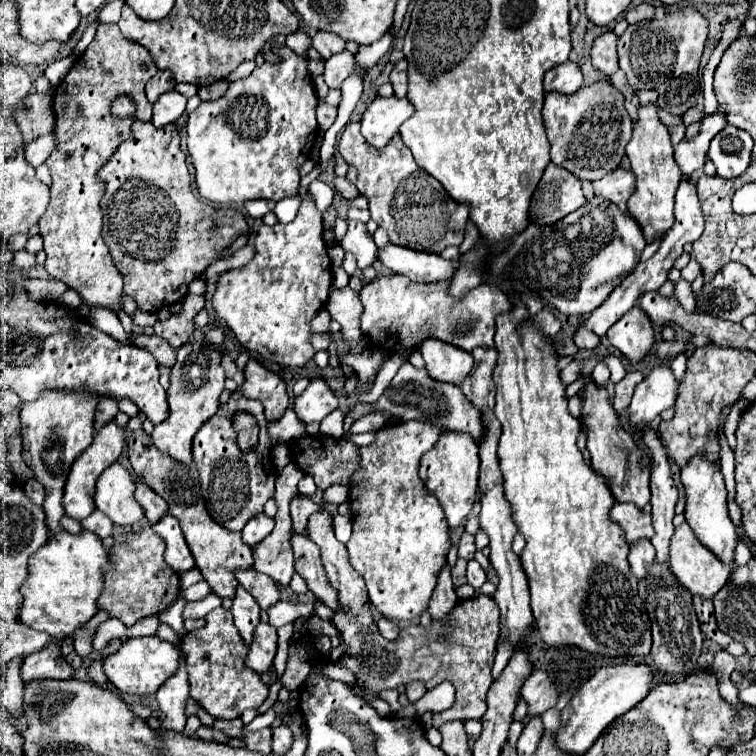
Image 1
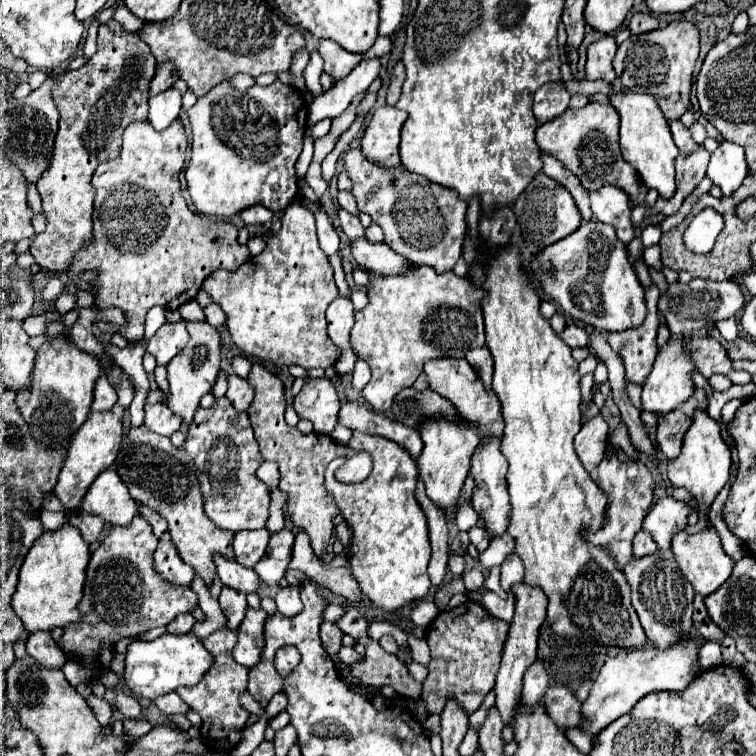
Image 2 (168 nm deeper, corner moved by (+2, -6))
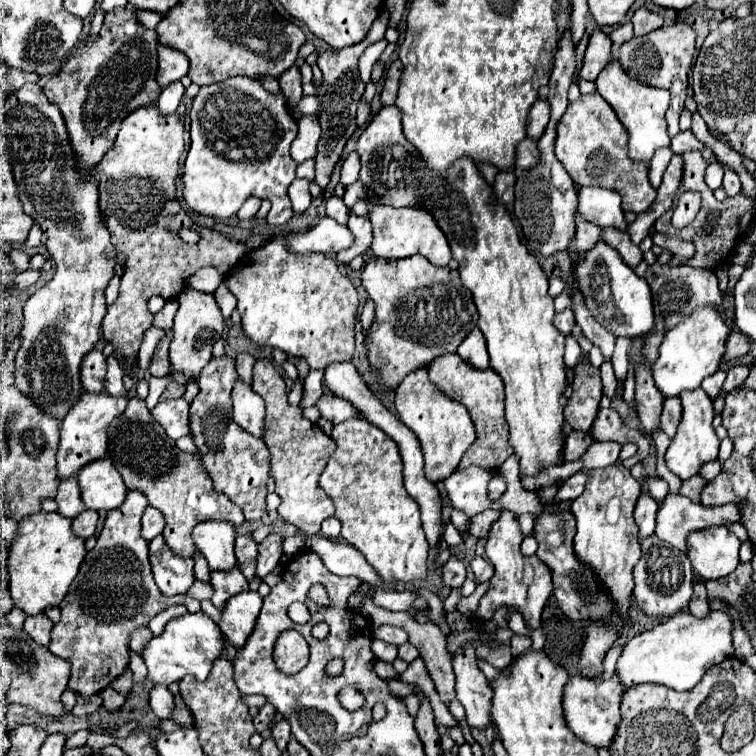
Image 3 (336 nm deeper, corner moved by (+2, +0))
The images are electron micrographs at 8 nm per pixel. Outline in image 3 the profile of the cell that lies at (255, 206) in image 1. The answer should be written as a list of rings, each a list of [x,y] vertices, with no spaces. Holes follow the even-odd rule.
[[[249,197],[249,199],[243,203],[243,207],[239,209],[237,217],[239,217],[239,219],[253,219],[253,217],[257,215],[257,211],[259,211],[259,205],[261,205],[261,199]]]

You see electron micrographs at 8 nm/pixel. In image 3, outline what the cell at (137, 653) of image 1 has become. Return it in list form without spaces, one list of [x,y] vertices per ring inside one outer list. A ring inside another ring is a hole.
[[[185,613],[169,621],[165,633],[161,637],[153,637],[145,645],[143,659],[149,669],[147,679],[153,685],[171,685],[175,681],[181,681],[185,675],[195,675],[197,681],[203,681],[209,675],[213,661],[223,653],[223,649],[223,633],[205,613]]]

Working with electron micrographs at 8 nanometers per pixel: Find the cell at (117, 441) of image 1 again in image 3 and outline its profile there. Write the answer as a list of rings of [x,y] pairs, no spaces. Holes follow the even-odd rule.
[[[83,391],[83,397],[79,397],[79,405],[67,413],[67,417],[61,421],[61,441],[57,451],[57,469],[59,477],[71,477],[77,475],[79,469],[99,457],[107,451],[107,429],[115,417],[119,417],[127,407],[127,397],[113,397],[109,393],[87,393]]]

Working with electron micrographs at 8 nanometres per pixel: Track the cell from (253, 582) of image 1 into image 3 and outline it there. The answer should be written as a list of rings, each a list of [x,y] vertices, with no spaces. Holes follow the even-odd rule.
[[[201,521],[193,529],[193,543],[199,553],[207,557],[207,563],[213,571],[227,571],[237,565],[233,543],[235,543],[235,525],[229,521]]]

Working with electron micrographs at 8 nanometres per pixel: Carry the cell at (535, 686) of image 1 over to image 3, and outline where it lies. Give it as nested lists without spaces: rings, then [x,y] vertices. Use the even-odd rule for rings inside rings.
[[[581,675],[571,677],[569,683],[565,685],[565,695],[563,695],[563,711],[565,711],[565,719],[569,729],[583,739],[587,745],[593,747],[611,747],[611,741],[615,737],[615,729],[619,727],[621,721],[621,697],[623,697],[625,689],[623,685],[619,685],[619,677],[613,675],[609,681],[589,681]]]

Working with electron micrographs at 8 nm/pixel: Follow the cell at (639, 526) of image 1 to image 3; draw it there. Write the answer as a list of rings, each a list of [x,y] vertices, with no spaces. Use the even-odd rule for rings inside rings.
[[[667,495],[665,503],[657,511],[655,535],[685,553],[687,551],[687,535],[691,531],[701,531],[701,529],[707,529],[707,527],[729,525],[729,523],[741,523],[741,503],[731,501],[723,507],[703,507],[701,503],[695,503],[695,501],[691,501],[683,495]]]

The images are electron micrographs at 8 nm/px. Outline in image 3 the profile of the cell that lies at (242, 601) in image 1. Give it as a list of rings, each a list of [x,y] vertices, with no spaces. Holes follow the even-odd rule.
[[[235,567],[229,569],[227,573],[219,573],[219,571],[211,571],[211,585],[213,585],[213,597],[211,603],[219,609],[223,609],[225,601],[231,595],[243,593],[247,591],[247,579],[243,577],[243,573]]]

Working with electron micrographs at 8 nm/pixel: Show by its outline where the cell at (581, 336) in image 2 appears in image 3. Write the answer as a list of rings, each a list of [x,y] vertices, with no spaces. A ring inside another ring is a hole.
[[[565,309],[561,313],[555,313],[555,327],[561,333],[569,333],[573,325],[575,325],[575,317],[573,317],[573,311],[571,309]]]

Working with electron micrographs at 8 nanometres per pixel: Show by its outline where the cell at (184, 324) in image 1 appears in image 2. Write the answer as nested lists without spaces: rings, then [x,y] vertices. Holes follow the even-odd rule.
[[[181,319],[157,329],[157,333],[147,341],[147,349],[157,359],[157,365],[167,365],[177,355],[177,351],[183,351],[187,341],[187,321]]]

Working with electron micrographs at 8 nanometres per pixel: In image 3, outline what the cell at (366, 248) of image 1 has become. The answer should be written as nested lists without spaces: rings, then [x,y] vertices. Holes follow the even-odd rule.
[[[335,195],[329,197],[327,207],[325,207],[325,213],[327,213],[327,217],[335,219],[335,221],[341,223],[341,225],[347,223],[347,207],[345,207],[343,199],[339,199],[339,197],[335,197]]]

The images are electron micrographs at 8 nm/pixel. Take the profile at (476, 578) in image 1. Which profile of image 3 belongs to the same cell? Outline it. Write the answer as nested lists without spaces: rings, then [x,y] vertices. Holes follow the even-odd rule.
[[[475,557],[475,559],[471,561],[471,571],[473,571],[473,575],[475,575],[475,579],[477,579],[479,583],[489,581],[489,579],[493,577],[493,573],[495,573],[493,565],[491,565],[487,559],[483,559],[483,557]]]

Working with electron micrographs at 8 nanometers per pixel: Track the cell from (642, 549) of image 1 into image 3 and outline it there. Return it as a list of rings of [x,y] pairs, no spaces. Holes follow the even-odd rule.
[[[647,491],[641,493],[635,505],[635,523],[639,525],[639,537],[649,537],[655,531],[655,513],[657,513],[657,503],[649,497]]]

